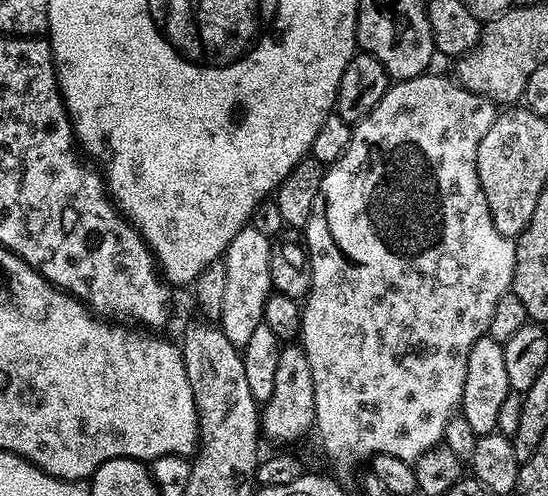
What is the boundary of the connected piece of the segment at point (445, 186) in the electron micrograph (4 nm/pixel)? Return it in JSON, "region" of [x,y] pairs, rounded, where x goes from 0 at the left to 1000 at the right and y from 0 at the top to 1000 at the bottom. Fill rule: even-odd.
{"region":[[[776,145],[761,157],[717,163],[697,202],[690,202],[690,218],[644,252],[642,280],[631,306],[624,306],[620,321],[591,345],[566,444],[551,472],[562,500],[569,571],[551,617],[546,688],[566,726],[566,758],[573,758],[573,875],[584,881],[593,911],[620,940],[642,940],[662,923],[664,929],[677,927],[686,915],[750,925],[763,901],[783,907],[808,893],[814,855],[834,833],[843,806],[858,702],[865,702],[865,694],[889,675],[894,637],[901,637],[901,619],[909,615],[909,597],[934,583],[942,492],[901,460],[869,337],[872,290],[880,274],[894,266],[894,250],[901,250],[909,228],[907,208],[858,185],[823,155],[808,157],[803,149],[788,147]]]}

